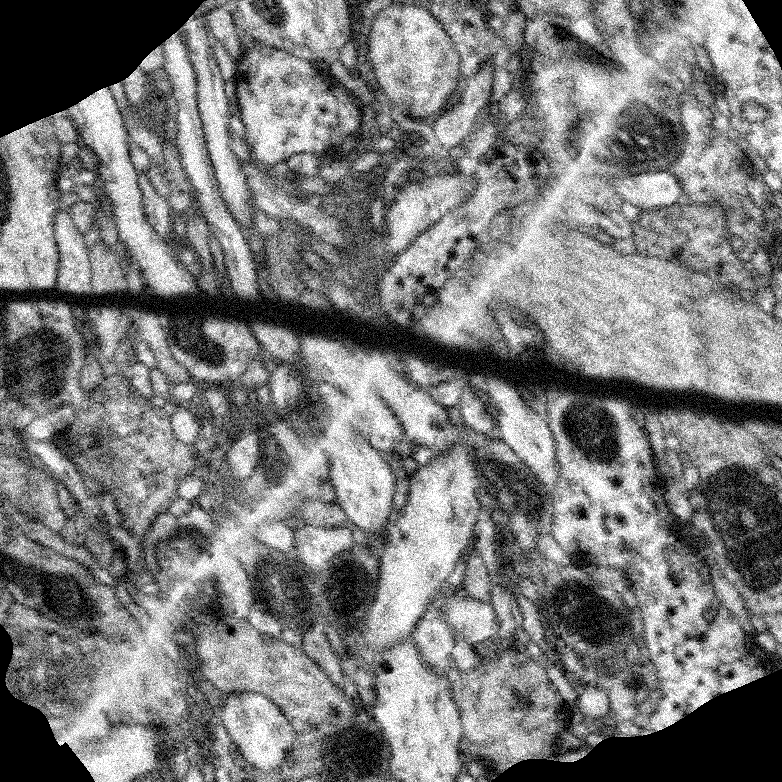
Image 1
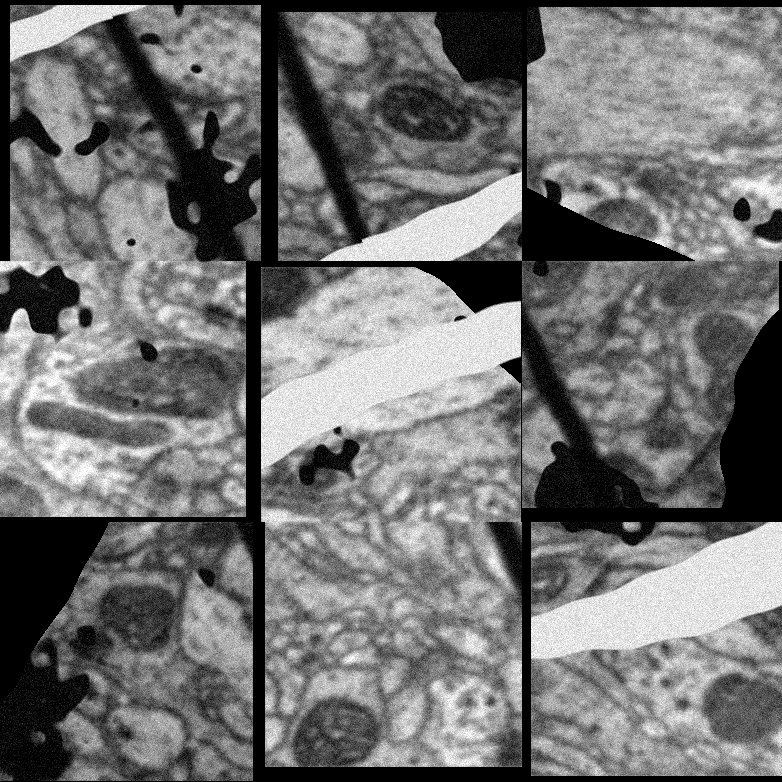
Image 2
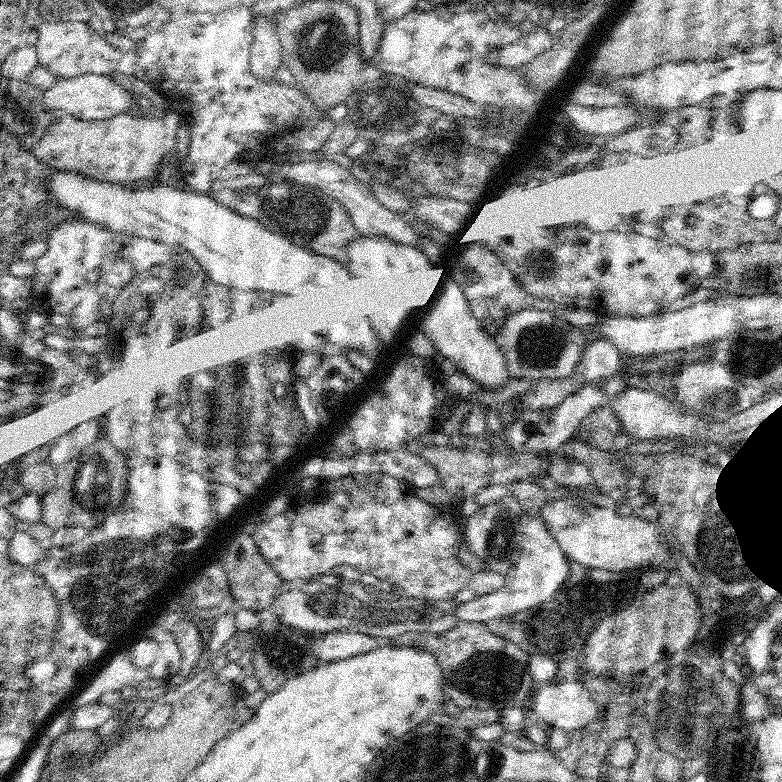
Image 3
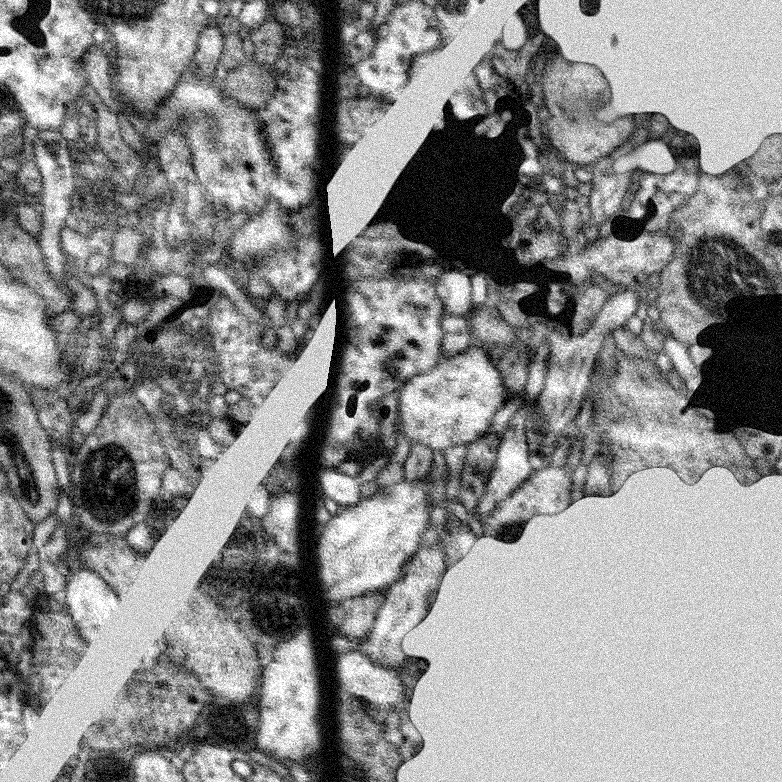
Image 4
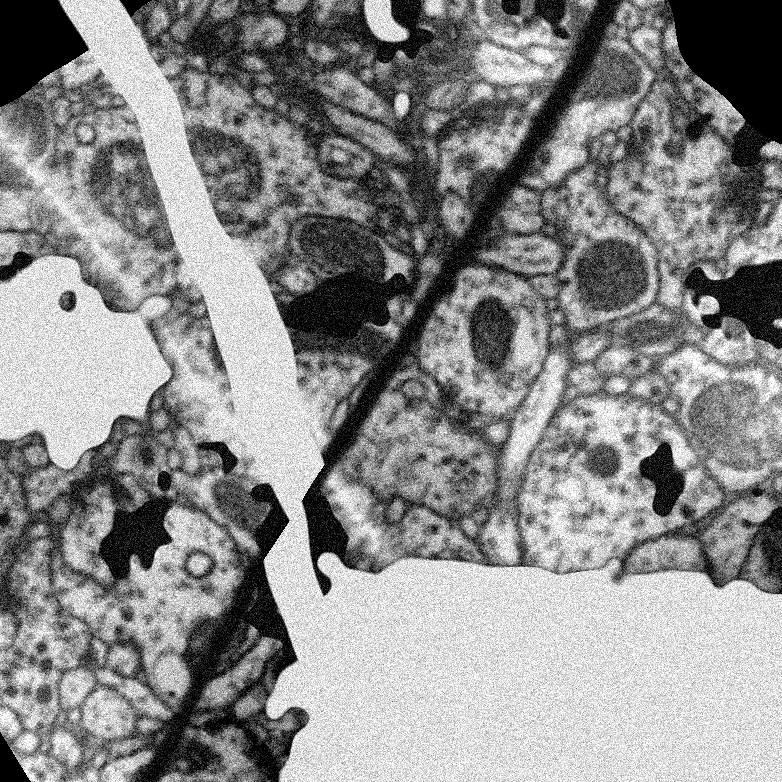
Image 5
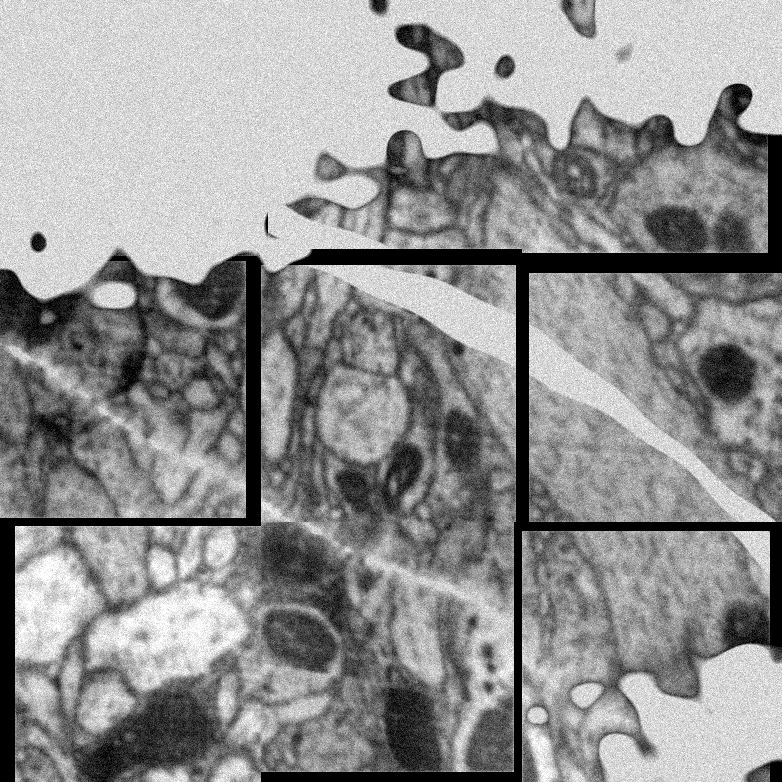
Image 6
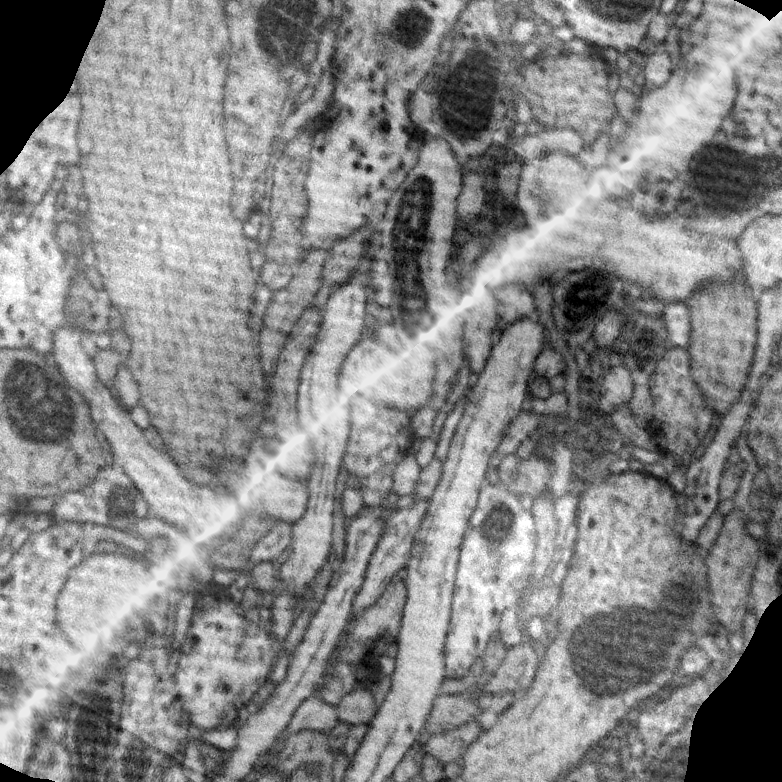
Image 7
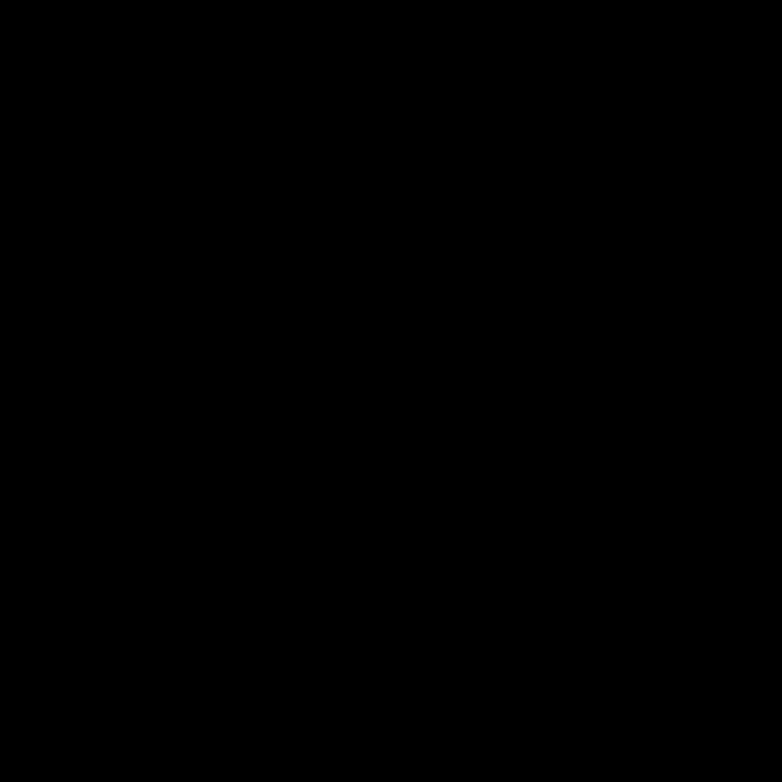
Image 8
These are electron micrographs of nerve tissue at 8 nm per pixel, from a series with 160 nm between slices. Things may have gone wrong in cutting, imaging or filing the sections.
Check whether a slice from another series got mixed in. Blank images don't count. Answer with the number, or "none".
5

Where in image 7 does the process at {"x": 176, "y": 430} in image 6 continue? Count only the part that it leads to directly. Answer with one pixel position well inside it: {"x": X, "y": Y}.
{"x": 616, "y": 387}

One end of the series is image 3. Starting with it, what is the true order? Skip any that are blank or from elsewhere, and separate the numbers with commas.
3, 2, 4, 1, 7, 6

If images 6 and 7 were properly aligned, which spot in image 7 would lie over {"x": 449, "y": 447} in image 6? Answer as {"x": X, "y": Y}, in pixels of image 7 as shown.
{"x": 316, "y": 332}

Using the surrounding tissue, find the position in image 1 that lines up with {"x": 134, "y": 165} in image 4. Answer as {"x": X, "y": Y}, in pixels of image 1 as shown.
{"x": 57, "y": 313}

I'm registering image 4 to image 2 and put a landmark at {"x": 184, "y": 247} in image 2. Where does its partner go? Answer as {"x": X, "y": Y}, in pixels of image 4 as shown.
{"x": 478, "y": 354}

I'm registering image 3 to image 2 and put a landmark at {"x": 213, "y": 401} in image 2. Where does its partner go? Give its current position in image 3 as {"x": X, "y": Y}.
{"x": 96, "y": 596}

